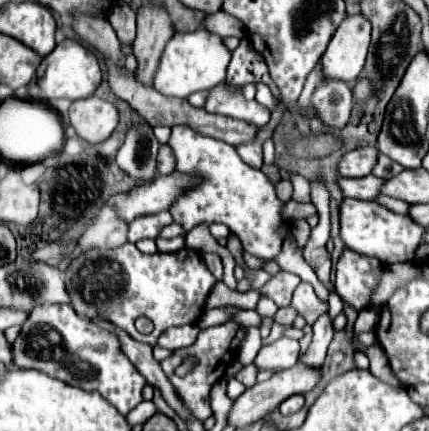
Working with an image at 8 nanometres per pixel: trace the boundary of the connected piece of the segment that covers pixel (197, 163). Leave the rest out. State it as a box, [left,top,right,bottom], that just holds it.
[167,126,283,260]

